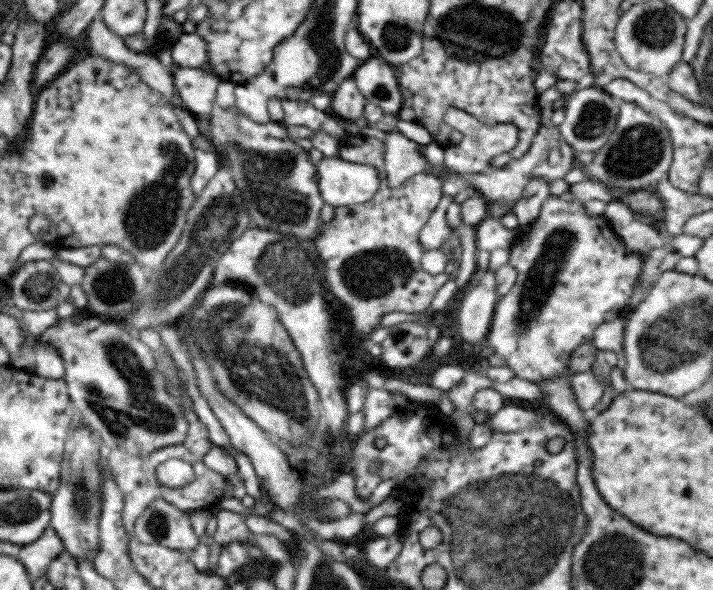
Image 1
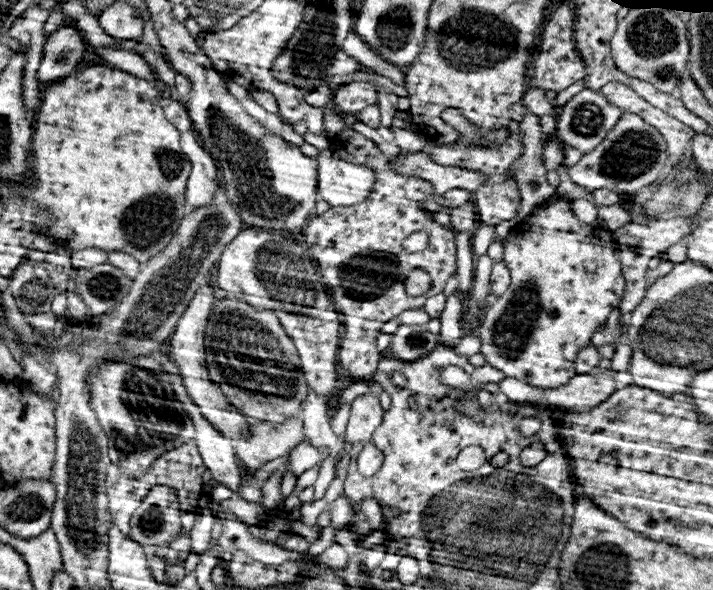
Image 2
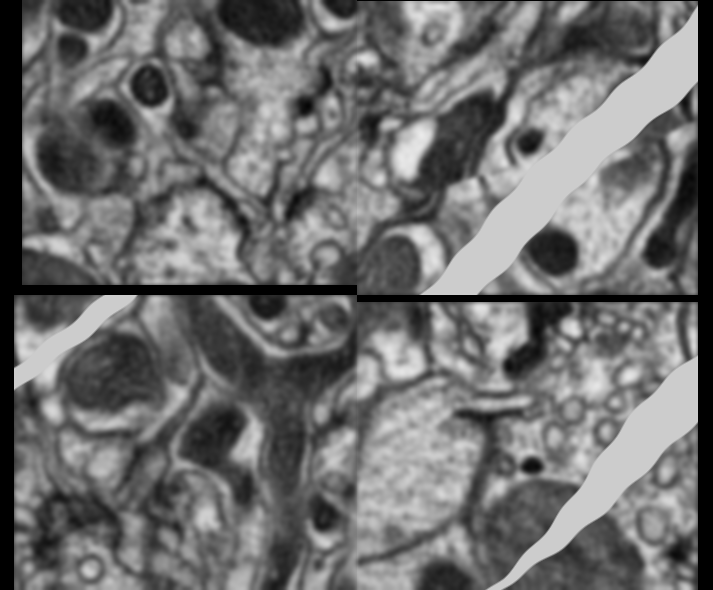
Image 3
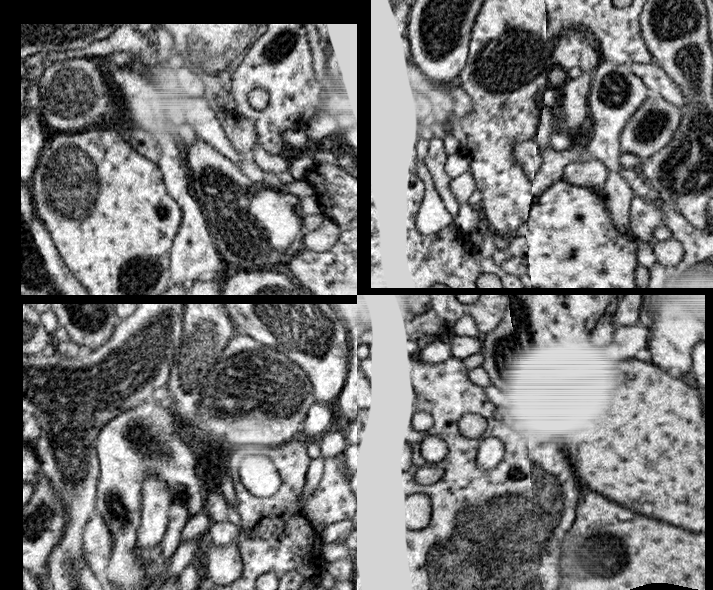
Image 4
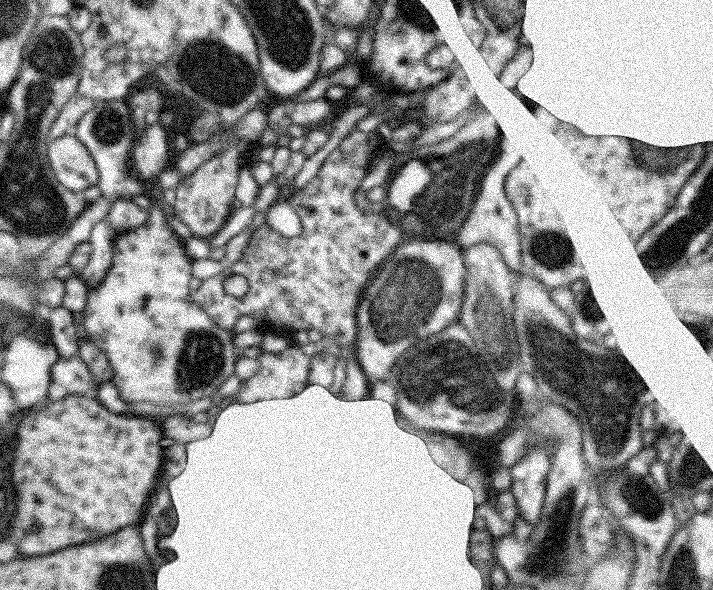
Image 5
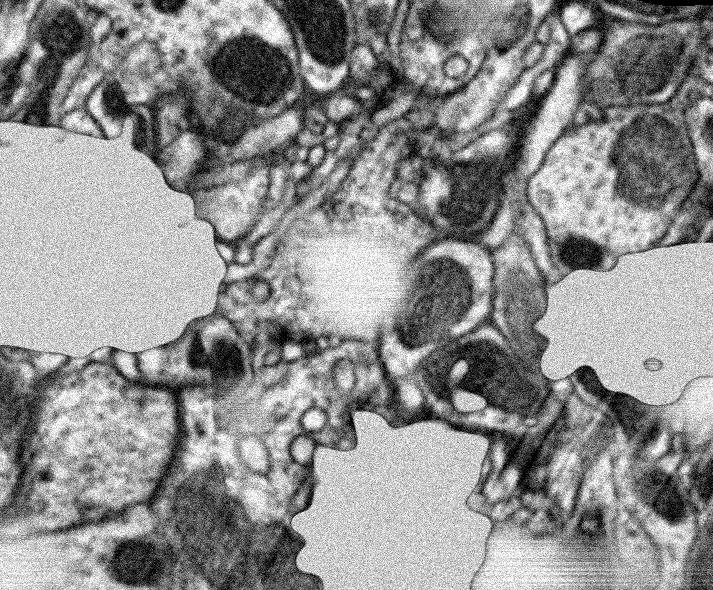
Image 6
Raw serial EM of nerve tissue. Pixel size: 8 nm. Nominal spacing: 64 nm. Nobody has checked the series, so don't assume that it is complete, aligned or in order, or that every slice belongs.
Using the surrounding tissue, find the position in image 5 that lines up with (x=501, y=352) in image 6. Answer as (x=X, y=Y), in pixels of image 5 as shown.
(x=469, y=353)

